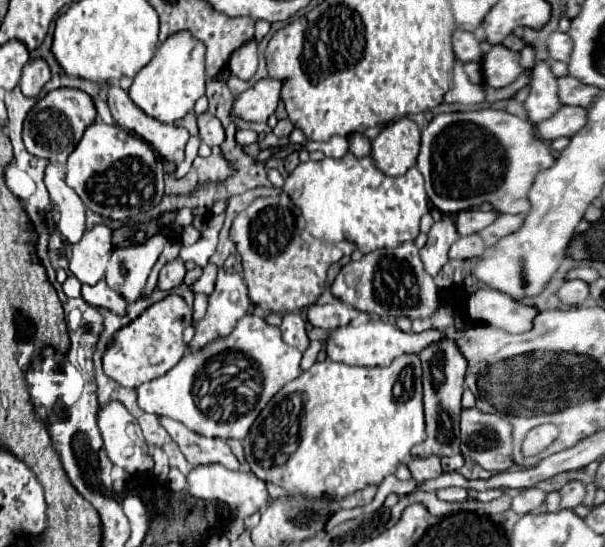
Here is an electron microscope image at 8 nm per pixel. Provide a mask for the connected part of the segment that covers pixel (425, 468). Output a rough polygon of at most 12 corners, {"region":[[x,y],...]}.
{"region":[[410,457],[406,467],[416,481],[442,475],[440,457]]}

